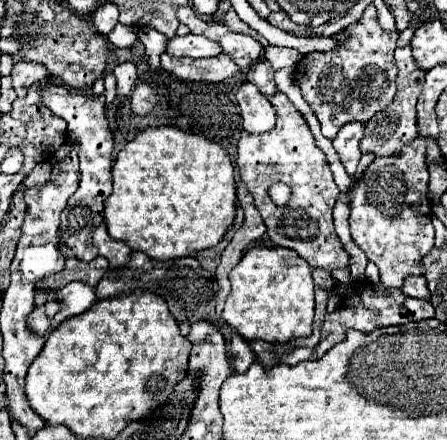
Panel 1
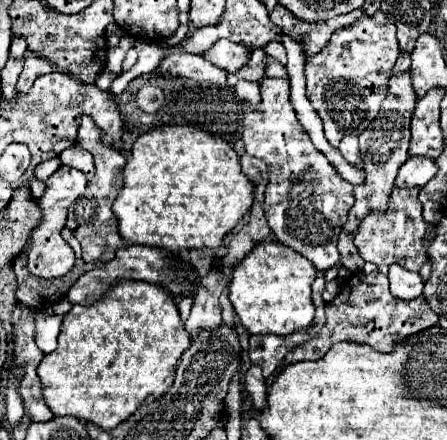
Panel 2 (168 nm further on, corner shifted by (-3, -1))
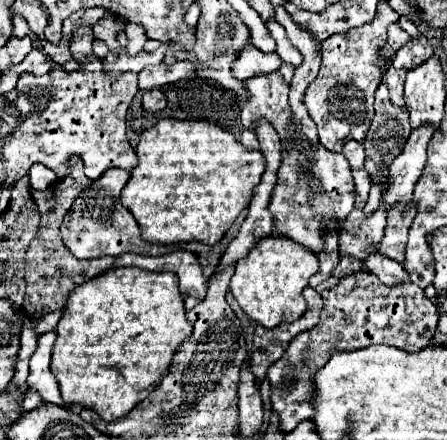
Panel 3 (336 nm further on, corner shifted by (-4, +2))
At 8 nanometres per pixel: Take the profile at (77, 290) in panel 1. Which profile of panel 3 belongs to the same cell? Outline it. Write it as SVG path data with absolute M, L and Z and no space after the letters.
M48 331L48 333L38 337L38 349L36 349L36 353L32 355L32 361L30 361L28 385L32 389L36 389L42 395L44 401L62 405L58 383L56 383L56 379L50 373L50 353L52 353L54 341L56 341L56 333L54 331Z

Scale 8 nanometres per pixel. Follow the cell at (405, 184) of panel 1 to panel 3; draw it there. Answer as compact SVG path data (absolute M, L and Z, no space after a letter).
M396 203L388 211L388 223L384 237L378 243L378 253L390 257L398 263L404 263L404 243L408 239L408 227L416 215L416 203Z

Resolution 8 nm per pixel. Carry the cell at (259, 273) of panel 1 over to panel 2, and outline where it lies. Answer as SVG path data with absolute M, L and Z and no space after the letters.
M259 242L233 270L229 300L251 334L287 336L305 330L315 314L311 284L317 276L315 266L295 250L279 242Z

